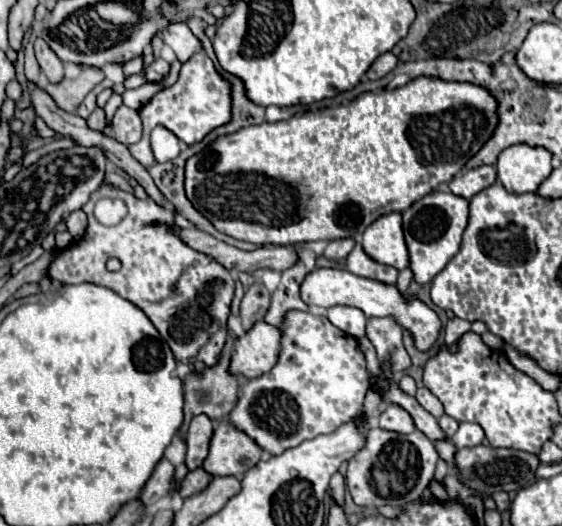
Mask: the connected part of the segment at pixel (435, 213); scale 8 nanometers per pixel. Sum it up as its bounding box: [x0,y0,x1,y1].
[402,192,468,284]

